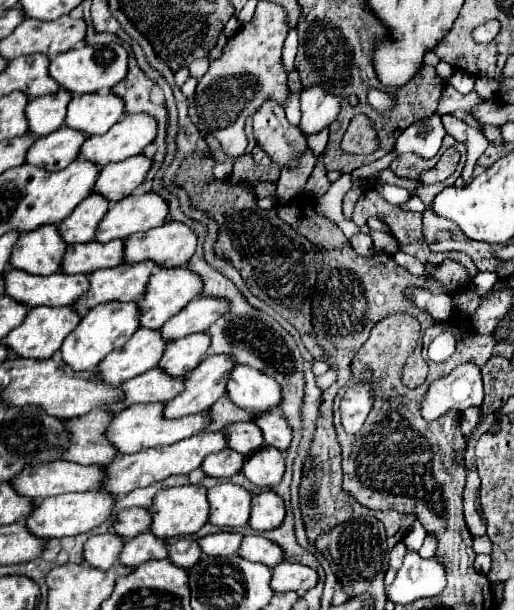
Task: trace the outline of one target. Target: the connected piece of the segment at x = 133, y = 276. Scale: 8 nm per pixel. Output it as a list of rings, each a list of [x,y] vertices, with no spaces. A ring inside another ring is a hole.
[[[142,261],[134,265],[98,269],[90,273],[90,287],[86,295],[82,295],[82,299],[78,299],[72,307],[82,313],[110,301],[138,301],[144,295],[144,287],[154,267],[156,265],[152,261]]]

